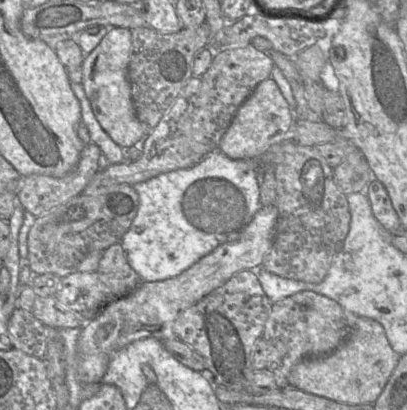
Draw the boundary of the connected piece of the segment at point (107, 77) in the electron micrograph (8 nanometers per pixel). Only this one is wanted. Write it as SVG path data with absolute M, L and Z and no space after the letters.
M123 27L109 28L107 34L81 65L82 85L93 113L102 129L121 148L133 147L144 139L131 99L128 65L131 56L131 30Z

